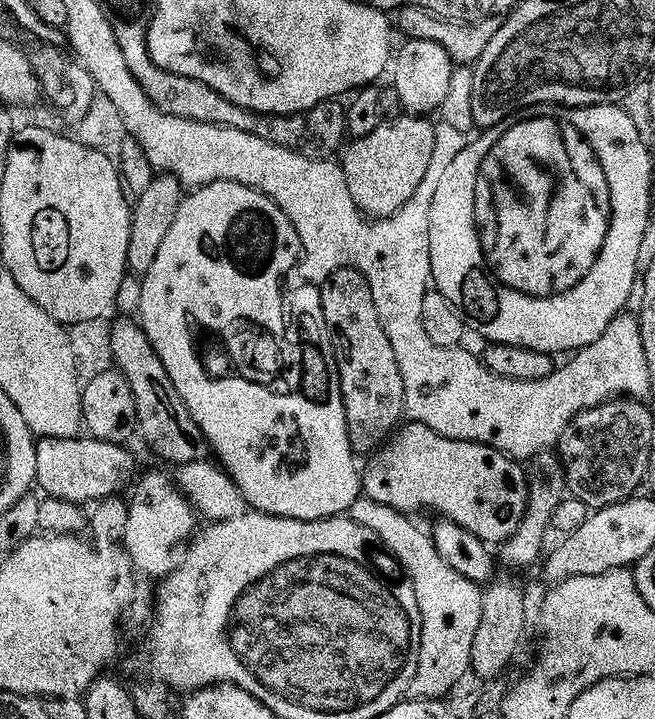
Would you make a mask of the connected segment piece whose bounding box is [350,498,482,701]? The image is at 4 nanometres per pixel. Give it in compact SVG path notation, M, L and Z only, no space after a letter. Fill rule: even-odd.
M367 499L356 500L350 518L356 524L366 526L370 530L374 530L374 534L378 534L381 545L395 556L400 563L400 567L404 569L404 574L414 586L418 598L420 657L418 658L418 666L412 679L412 685L408 688L408 696L413 700L443 701L445 699L444 695L455 686L456 680L462 679L464 675L469 675L470 672L472 643L480 621L481 585L474 584L466 578L462 578L454 570L450 570L450 566L446 566L446 562L442 562L442 558L438 558L438 550L433 546L431 539L426 538L425 533L423 536L422 533L416 532L415 526L408 521L411 519L392 518L396 520L380 520L379 514L381 515L381 513L379 511L376 511L377 513L368 512L368 508L370 509L370 504Z

